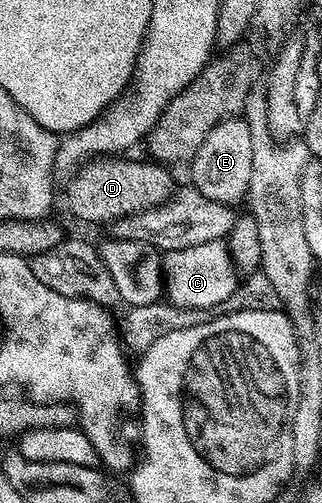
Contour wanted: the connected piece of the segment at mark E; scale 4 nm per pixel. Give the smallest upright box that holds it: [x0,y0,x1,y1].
[191,118,251,206]

